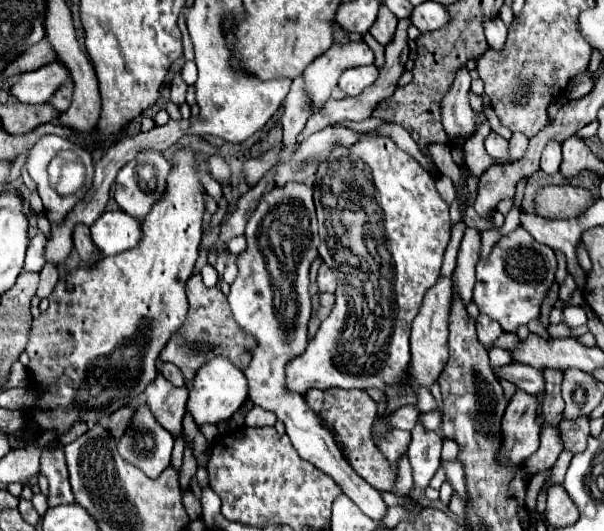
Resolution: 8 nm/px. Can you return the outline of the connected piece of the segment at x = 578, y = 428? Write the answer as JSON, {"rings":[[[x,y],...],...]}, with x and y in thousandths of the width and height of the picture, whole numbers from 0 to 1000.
{"rings":[[[957,785],[957,793],[940,793],[934,789],[924,800],[927,812],[927,827],[934,834],[934,846],[940,846],[947,857],[957,857],[970,846],[970,831],[974,831],[974,785]]]}

